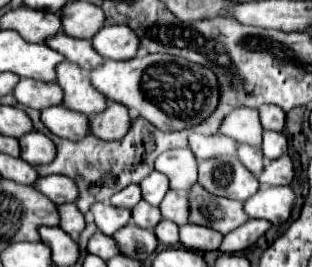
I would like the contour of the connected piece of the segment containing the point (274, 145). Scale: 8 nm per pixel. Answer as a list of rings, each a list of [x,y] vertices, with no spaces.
[[[265,130],[263,132],[261,150],[263,150],[265,158],[269,158],[269,160],[279,158],[279,156],[283,156],[287,152],[287,138],[281,132],[269,132],[269,130]]]

